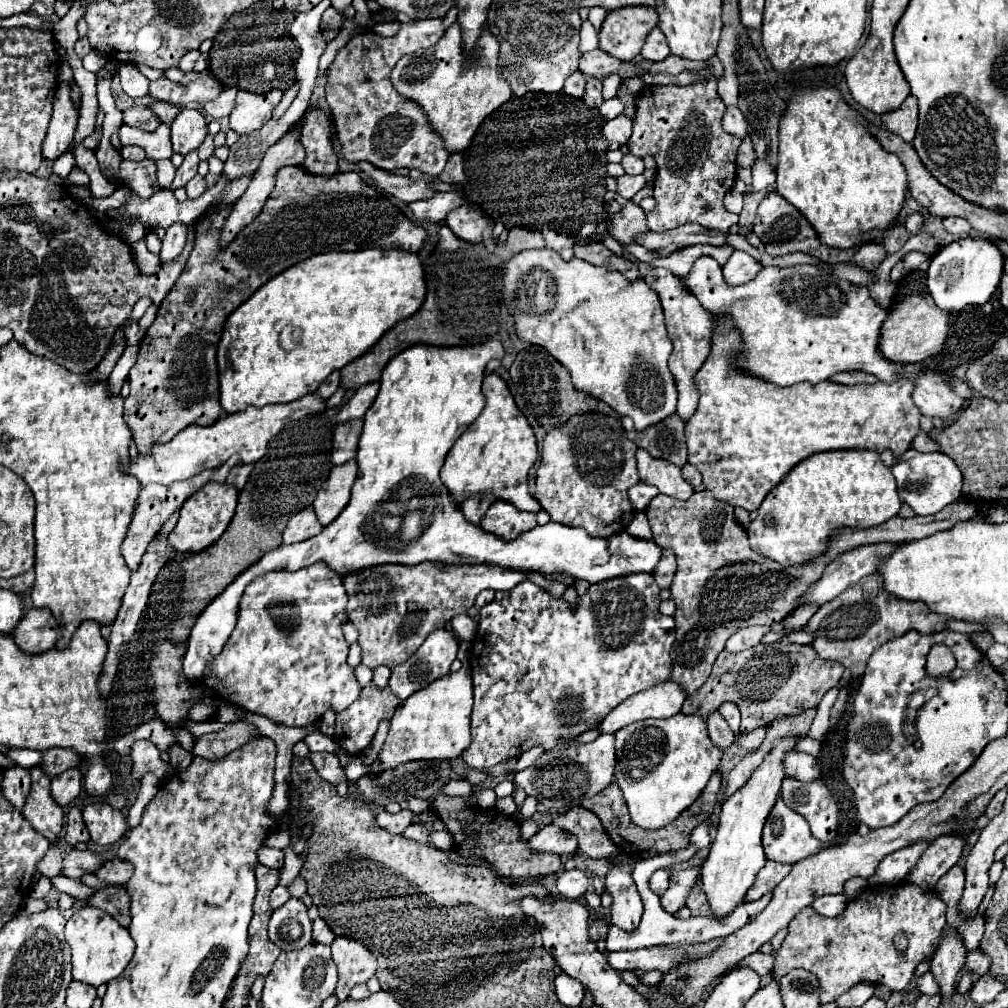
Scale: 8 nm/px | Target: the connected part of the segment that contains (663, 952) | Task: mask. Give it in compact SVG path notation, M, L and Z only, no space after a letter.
M714 939L714 941L704 943L704 945L684 945L684 947L660 945L660 947L640 949L640 951L618 951L618 953L608 955L608 963L616 971L630 971L638 979L642 979L648 971L654 971L654 969L666 971L672 965L678 965L682 957L692 959L692 957L698 957L704 953L712 953L712 949L720 941L722 939Z

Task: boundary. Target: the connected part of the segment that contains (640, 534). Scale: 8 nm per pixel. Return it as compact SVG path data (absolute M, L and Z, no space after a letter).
M636 511L632 523L628 525L626 531L628 531L632 537L636 537L636 539L646 539L646 541L652 539L652 529L650 529L650 525L648 525L648 519L646 519L646 513L644 513L644 511Z

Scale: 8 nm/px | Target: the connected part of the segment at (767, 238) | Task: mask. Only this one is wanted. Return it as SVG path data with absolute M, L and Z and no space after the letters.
M768 193L760 201L752 231L760 237L760 241L766 247L766 251L772 253L772 255L786 255L786 253L800 251L800 253L808 253L808 255L824 261L824 263L832 263L834 265L834 263L850 261L850 257L858 251L858 247L852 247L852 249L830 249L830 247L822 245L818 235L816 235L816 231L806 221L806 217L796 207L792 207L784 197L780 197L778 193Z

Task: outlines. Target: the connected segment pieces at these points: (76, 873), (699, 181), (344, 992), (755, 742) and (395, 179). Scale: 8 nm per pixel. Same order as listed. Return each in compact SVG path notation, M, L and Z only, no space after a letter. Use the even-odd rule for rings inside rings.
M72 849L62 861L62 875L80 879L84 873L94 873L96 869L100 869L100 865L100 859L92 851Z
M712 57L700 63L700 69L712 69L712 79L706 85L696 85L696 89L652 85L640 93L636 103L640 113L636 113L628 149L638 157L654 157L658 165L654 181L656 207L646 213L646 225L652 231L670 231L686 223L698 223L726 233L738 225L738 215L728 213L722 205L724 195L736 181L736 151L740 145L740 137L726 133L720 123L724 103L716 95L716 73L722 75L722 63L718 57ZM704 205L710 205L710 209L706 211Z
M348 937L334 939L332 959L338 967L338 983L334 993L338 1001L344 1001L354 985L366 983L376 971L374 955L364 945Z
M758 727L758 729L750 731L750 733L740 733L740 735L736 737L736 743L738 743L742 749L746 749L746 751L756 751L756 749L762 745L764 735L766 735L766 729L764 729L764 727L762 727L762 729Z
M358 163L360 171L368 177L372 177L372 181L386 193L394 195L396 199L404 201L404 203L412 203L412 201L420 201L420 199L430 199L436 195L434 183L428 179L410 179L410 177L402 177L396 173L388 173L382 169L376 169L370 163Z

